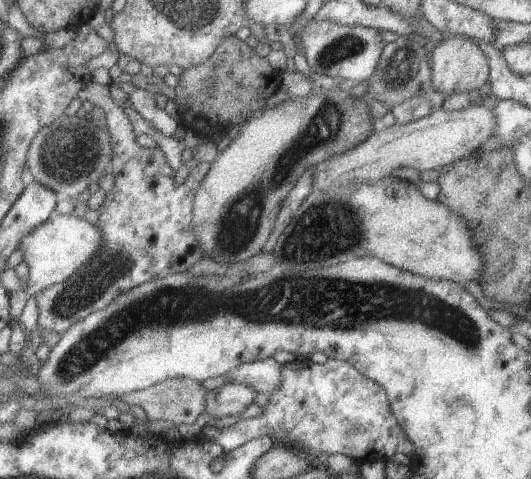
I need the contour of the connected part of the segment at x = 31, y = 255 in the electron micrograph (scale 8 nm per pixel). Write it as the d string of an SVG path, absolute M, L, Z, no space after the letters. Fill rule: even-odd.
M58 212L24 235L18 249L23 253L23 261L26 261L30 267L32 295L36 297L46 287L61 283L73 276L75 271L104 247L102 241L102 229L99 226L89 223L83 217Z

